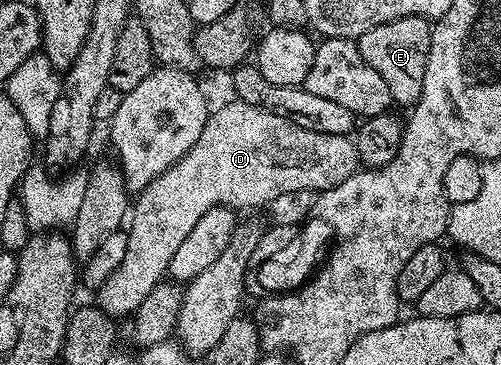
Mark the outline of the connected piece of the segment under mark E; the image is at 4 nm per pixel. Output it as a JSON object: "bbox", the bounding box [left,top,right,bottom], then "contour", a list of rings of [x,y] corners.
{"bbox":[356,16,431,106],"contour":[[[422,16],[396,18],[387,24],[376,26],[357,37],[356,43],[364,62],[384,78],[391,101],[395,105],[413,106],[420,98],[424,86],[424,70],[430,49],[431,21]]]}

